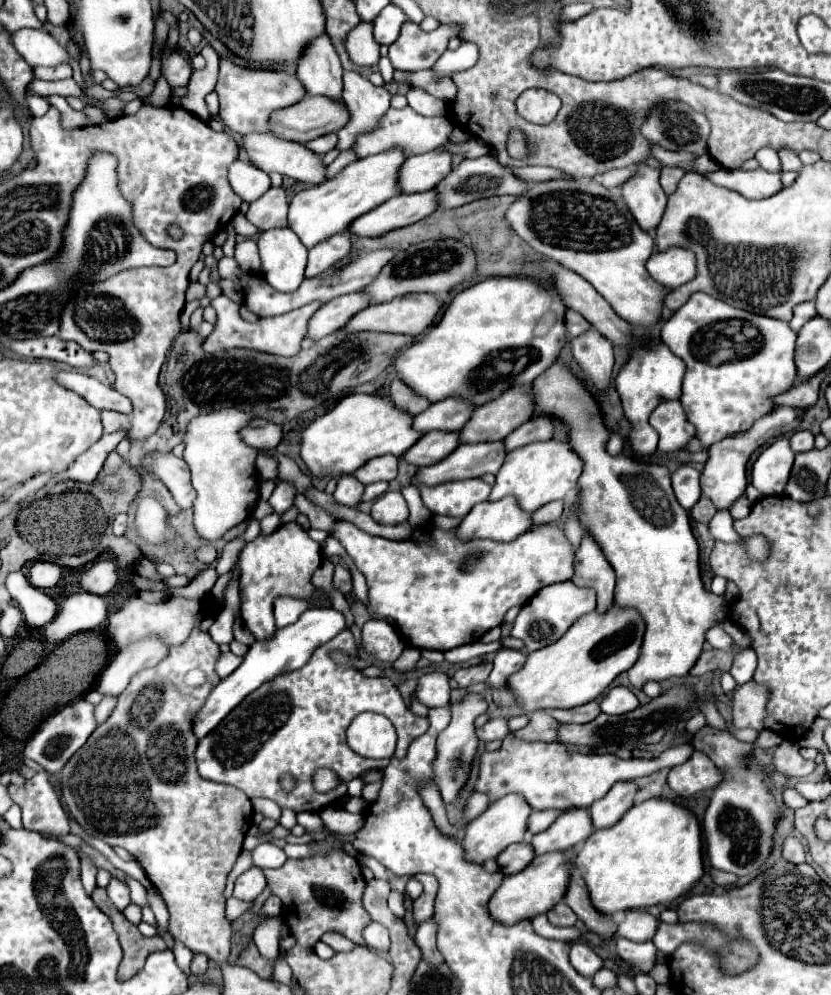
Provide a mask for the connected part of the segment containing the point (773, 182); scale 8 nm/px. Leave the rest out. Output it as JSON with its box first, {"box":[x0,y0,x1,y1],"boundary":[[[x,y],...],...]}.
{"box":[707,168,781,198],"boundary":[[[719,168],[707,176],[715,184],[721,184],[729,190],[743,194],[745,198],[765,198],[781,190],[781,174],[771,174],[761,168],[757,170],[727,170]]]}

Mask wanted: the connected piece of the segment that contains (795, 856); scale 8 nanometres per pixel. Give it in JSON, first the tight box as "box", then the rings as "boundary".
{"box":[783,836,805,864],"boundary":[[[787,836],[785,844],[783,844],[783,858],[793,862],[793,864],[801,864],[805,862],[805,852],[803,852],[803,844],[799,842],[799,838],[795,836]]]}

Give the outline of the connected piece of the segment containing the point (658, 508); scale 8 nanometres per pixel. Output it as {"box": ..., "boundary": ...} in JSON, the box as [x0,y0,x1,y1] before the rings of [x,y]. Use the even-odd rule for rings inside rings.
{"box":[533,358,727,688],"boundary":[[[557,358],[541,376],[533,380],[533,400],[539,414],[551,416],[553,420],[561,420],[567,426],[569,430],[567,442],[571,450],[583,460],[583,478],[579,478],[575,488],[577,518],[583,530],[599,544],[601,552],[607,556],[607,562],[611,562],[617,574],[615,606],[635,608],[645,622],[645,638],[643,638],[639,658],[627,670],[629,682],[635,688],[641,688],[643,682],[647,680],[687,676],[687,672],[697,662],[703,650],[705,632],[723,620],[723,608],[727,600],[723,596],[709,594],[703,588],[701,574],[699,574],[697,540],[693,538],[687,510],[679,506],[673,494],[669,468],[641,462],[633,458],[633,454],[627,452],[627,448],[617,456],[611,456],[607,452],[605,446],[609,442],[611,430],[605,426],[601,404],[593,396],[593,392],[585,386],[585,382],[577,378],[561,358]]]}

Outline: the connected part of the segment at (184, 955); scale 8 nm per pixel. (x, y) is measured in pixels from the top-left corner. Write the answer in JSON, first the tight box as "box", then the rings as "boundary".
{"box":[173,942,193,978],"boundary":[[[175,942],[173,954],[175,954],[175,958],[177,958],[177,966],[179,966],[181,972],[189,978],[189,976],[191,976],[189,966],[191,966],[191,960],[193,960],[193,952],[191,952],[189,948],[185,948],[181,942]]]}

